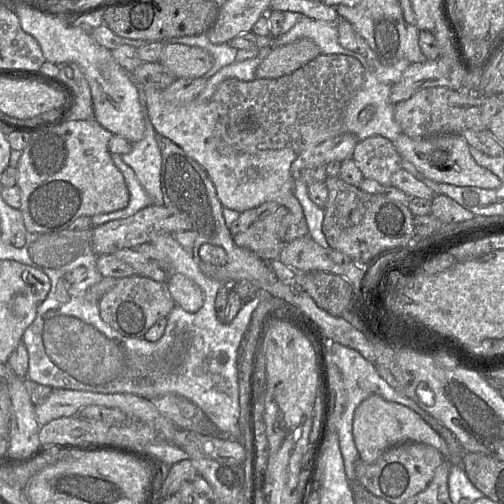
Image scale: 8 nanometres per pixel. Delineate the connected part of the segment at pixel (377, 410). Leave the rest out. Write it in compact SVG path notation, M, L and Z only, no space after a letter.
M372 395L360 403L354 413L353 438L359 458L365 463L375 462L388 448L405 442L415 442L436 448L448 458L448 447L443 438L423 418L410 408Z

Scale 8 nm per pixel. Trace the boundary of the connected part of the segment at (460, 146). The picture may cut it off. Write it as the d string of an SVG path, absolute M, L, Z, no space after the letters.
M401 133L393 141L393 145L403 159L412 163L425 177L437 183L483 189L498 188L501 184L500 179L493 172L477 164L469 151L469 144L462 134L413 138Z

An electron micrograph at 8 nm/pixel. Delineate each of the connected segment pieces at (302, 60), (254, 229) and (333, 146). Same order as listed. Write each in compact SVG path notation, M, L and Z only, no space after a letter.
M309 38L274 47L256 69L257 79L279 78L292 73L320 55L318 45Z
M279 207L271 215L257 220L247 230L234 236L234 243L254 252L265 261L278 259L288 243L285 241L286 225L283 225L283 219L288 213L287 208Z
M344 132L298 153L291 165L293 179L299 179L303 169L326 166L332 161L342 162L352 158L357 142L356 135Z

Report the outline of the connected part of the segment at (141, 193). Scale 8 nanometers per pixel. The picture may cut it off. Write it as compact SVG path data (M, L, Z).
M111 153L111 158L125 179L129 190L129 203L123 209L90 217L93 227L103 225L110 221L128 218L138 211L153 205L151 197L140 184L133 169L124 163L121 155Z

